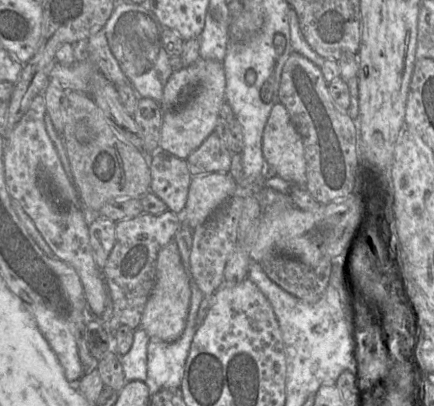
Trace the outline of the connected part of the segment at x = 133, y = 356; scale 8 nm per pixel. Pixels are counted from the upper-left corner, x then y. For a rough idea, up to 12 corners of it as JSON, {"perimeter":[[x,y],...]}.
{"perimeter":[[134,330],[130,350],[120,357],[127,382],[147,378],[149,336]]}

